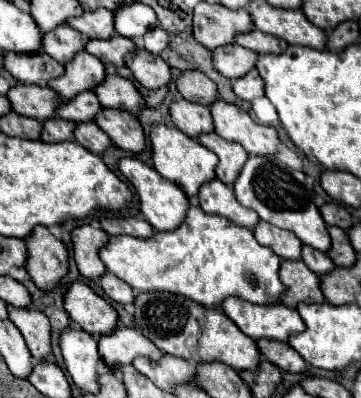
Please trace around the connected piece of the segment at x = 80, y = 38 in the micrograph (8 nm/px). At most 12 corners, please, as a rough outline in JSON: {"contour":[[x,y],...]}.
{"contour":[[67,24],[43,34],[43,52],[63,66],[83,52],[85,36]]}

